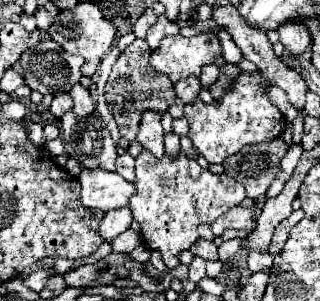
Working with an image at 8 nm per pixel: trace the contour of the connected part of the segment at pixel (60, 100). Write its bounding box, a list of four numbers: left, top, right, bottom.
[49,93,73,117]

